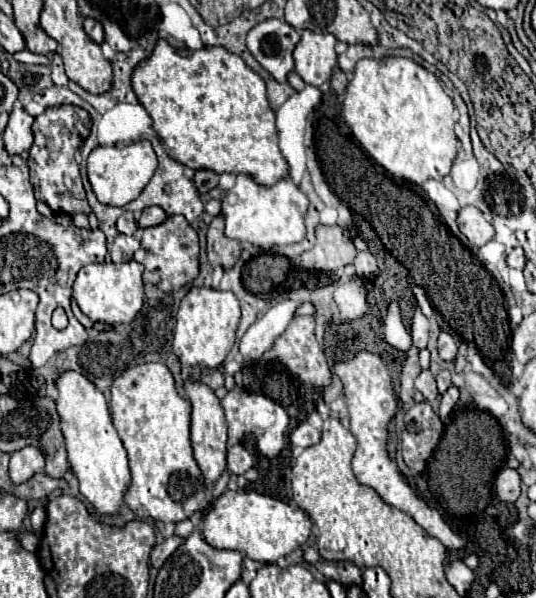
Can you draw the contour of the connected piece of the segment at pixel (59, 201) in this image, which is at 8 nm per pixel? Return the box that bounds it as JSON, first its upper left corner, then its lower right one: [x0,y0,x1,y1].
[30,105,90,213]

